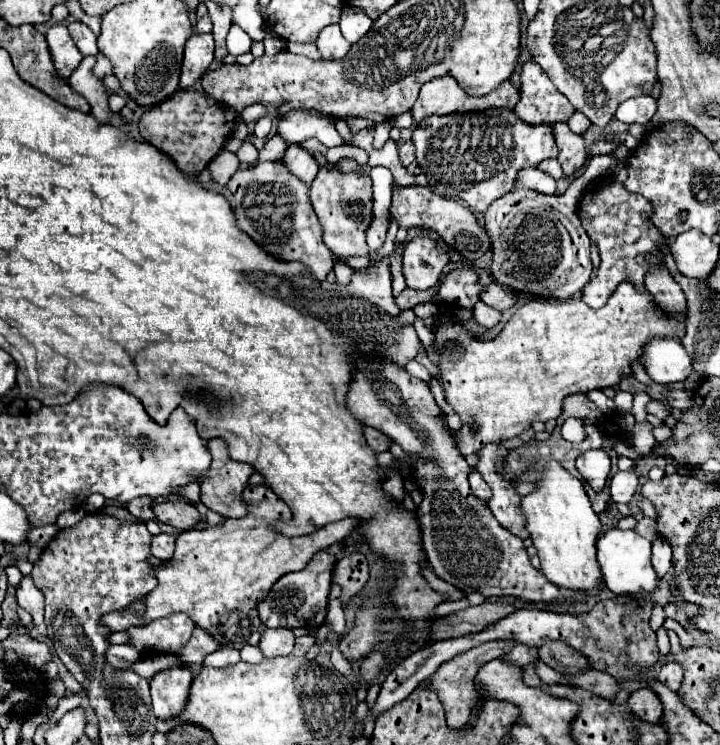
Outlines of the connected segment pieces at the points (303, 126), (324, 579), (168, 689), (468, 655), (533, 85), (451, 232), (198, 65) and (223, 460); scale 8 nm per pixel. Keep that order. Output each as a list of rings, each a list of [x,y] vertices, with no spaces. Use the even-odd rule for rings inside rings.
[[[294,110],[286,116],[282,116],[278,120],[278,126],[276,126],[276,134],[284,138],[286,144],[300,144],[308,138],[318,138],[324,146],[340,146],[342,144],[342,136],[336,132],[336,126],[334,126],[334,120],[318,114],[316,110]]]
[[[320,550],[308,562],[308,566],[300,572],[290,572],[282,576],[274,586],[272,594],[258,602],[258,616],[264,626],[268,628],[320,628],[326,620],[326,606],[328,606],[328,592],[332,584],[332,570],[336,564],[336,556],[332,552]]]
[[[174,666],[170,670],[158,672],[150,680],[150,694],[152,694],[152,710],[156,718],[172,720],[184,710],[186,698],[190,696],[194,674],[188,668]]]
[[[486,642],[486,644],[480,644],[480,646],[474,646],[462,654],[458,654],[456,658],[444,662],[428,680],[428,686],[430,690],[434,690],[438,694],[438,698],[442,698],[442,704],[448,712],[448,726],[450,728],[462,728],[464,722],[470,718],[470,712],[472,708],[476,706],[478,702],[478,692],[474,688],[474,678],[478,674],[478,670],[490,662],[490,660],[496,660],[500,656],[504,656],[510,648],[514,646],[514,642]]]
[[[526,62],[520,72],[520,102],[514,106],[514,114],[530,126],[566,122],[574,114],[568,98],[556,90],[550,78],[536,62]]]
[[[394,186],[390,220],[396,220],[398,226],[406,228],[406,230],[428,228],[428,230],[436,232],[446,246],[458,250],[470,262],[478,260],[486,250],[490,250],[488,234],[484,232],[484,228],[478,226],[474,214],[466,206],[462,206],[460,202],[438,196],[426,186]]]
[[[212,34],[190,36],[186,42],[186,48],[184,48],[180,88],[194,86],[208,72],[212,60],[214,60],[214,38],[212,38]]]
[[[214,438],[208,442],[208,450],[212,454],[212,466],[208,476],[202,480],[202,504],[206,504],[212,512],[218,512],[224,518],[242,518],[248,510],[248,502],[242,500],[242,492],[248,484],[248,478],[254,474],[254,466],[246,462],[236,462],[228,454],[228,446],[222,438]]]

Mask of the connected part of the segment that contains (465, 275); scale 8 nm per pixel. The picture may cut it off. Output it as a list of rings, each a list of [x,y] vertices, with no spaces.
[[[470,268],[450,272],[438,290],[438,300],[442,304],[456,304],[464,308],[472,308],[478,302],[482,286],[478,284],[476,272]]]

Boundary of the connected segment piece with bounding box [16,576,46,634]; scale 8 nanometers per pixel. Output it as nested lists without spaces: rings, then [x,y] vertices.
[[[22,576],[20,584],[16,588],[16,598],[18,605],[32,616],[33,624],[38,632],[46,634],[44,598],[42,598],[42,590],[38,590],[38,586],[34,586],[32,576]]]

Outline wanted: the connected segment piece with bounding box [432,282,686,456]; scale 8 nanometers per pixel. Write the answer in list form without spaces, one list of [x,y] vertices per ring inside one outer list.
[[[622,282],[614,290],[606,306],[598,310],[586,306],[582,300],[532,300],[516,308],[504,330],[492,340],[472,336],[460,322],[448,316],[440,316],[436,336],[442,334],[446,338],[444,344],[434,342],[432,352],[440,356],[438,372],[444,388],[444,398],[462,420],[462,428],[450,430],[450,434],[456,440],[458,452],[468,456],[490,442],[500,444],[504,440],[520,436],[520,432],[524,432],[534,420],[546,422],[550,418],[558,418],[562,412],[562,400],[568,394],[616,386],[622,374],[630,374],[630,362],[636,358],[640,360],[640,350],[650,338],[682,338],[686,332],[680,320],[672,320],[662,314],[650,292],[638,292],[634,286],[630,286],[630,282]]]

